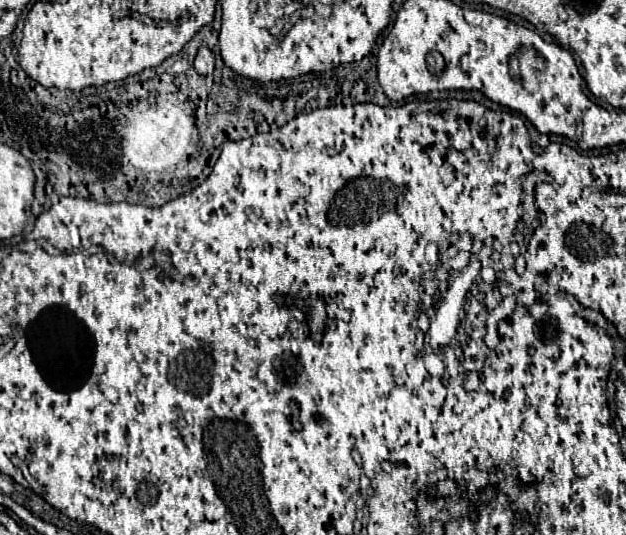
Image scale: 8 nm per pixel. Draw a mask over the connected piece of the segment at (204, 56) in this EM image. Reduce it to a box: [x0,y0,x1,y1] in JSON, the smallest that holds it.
[194,47,214,75]

